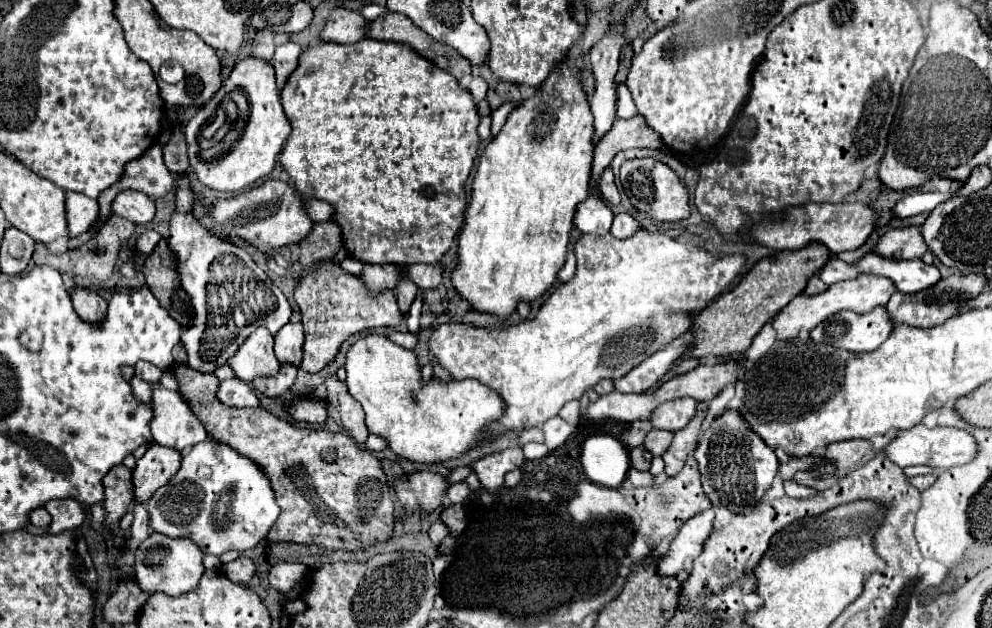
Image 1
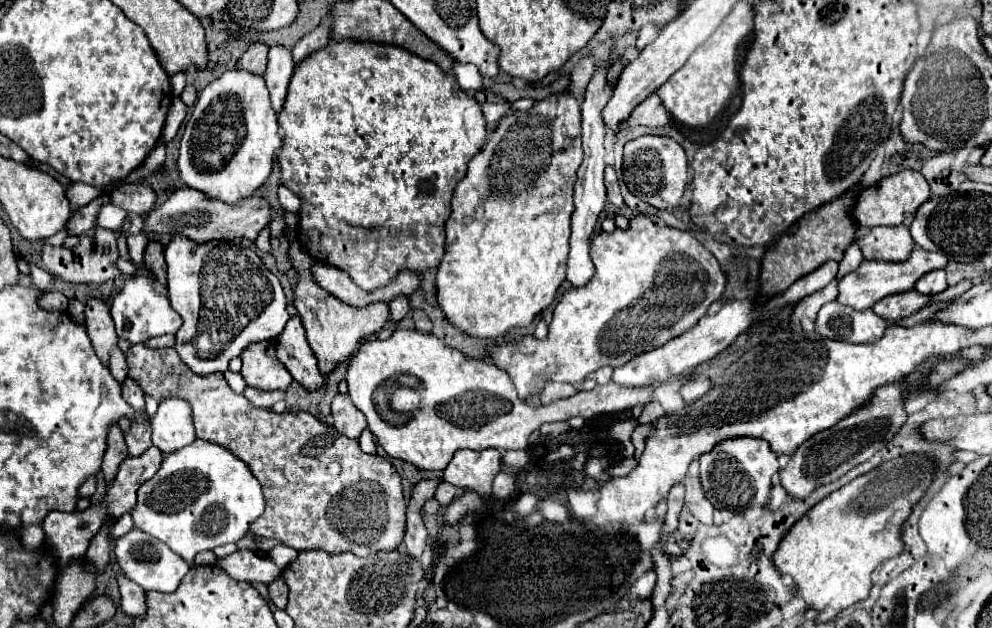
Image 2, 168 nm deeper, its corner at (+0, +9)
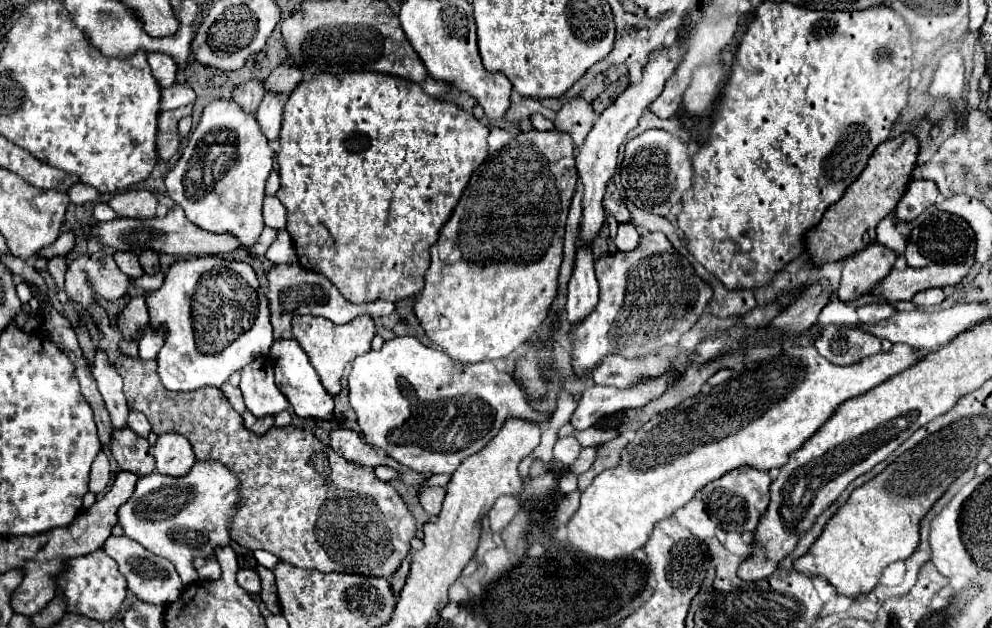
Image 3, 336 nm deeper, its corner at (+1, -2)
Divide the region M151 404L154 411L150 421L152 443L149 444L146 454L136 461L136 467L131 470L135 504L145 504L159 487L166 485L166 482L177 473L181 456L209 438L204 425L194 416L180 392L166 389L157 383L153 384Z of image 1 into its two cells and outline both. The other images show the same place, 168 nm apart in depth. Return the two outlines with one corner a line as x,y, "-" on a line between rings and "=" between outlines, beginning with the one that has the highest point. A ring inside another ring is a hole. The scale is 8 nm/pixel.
153,384
152,410
154,416
150,421
151,442
161,447
176,449
182,455
209,438
204,425
194,416
192,409
183,400
180,392
166,389
160,384
=
149,444
146,454
132,469
133,502
145,504
162,485
177,473
182,454
176,449

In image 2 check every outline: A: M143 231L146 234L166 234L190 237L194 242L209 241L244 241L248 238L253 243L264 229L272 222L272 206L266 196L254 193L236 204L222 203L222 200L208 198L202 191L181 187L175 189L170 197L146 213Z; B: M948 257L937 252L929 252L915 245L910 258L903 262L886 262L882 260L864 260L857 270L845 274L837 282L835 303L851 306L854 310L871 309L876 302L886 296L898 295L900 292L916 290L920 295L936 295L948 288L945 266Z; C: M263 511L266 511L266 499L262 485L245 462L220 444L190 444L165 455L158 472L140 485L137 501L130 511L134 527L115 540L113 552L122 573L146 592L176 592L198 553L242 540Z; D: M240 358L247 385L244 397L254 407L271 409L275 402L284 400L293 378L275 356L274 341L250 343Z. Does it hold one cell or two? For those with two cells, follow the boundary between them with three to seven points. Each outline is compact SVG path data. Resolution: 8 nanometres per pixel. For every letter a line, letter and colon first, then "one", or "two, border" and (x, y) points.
A: one
B: two, border (943, 269), (939, 267), (927, 271), (915, 282), (913, 289)
C: two, border (134, 527), (138, 527), (154, 538), (160, 539), (190, 565)
D: two, border (247, 387), (254, 386), (261, 390), (280, 389), (284, 391)

